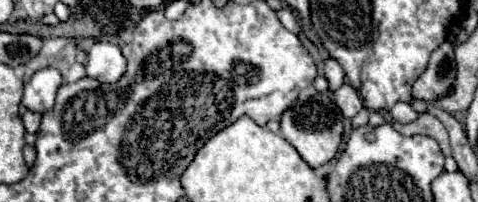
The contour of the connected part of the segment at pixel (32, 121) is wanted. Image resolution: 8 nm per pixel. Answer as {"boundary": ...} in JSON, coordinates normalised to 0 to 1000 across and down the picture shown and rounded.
{"boundary":[[[56,550],[48,569],[48,619],[52,619],[52,649],[56,658],[73,658],[82,639],[82,609],[86,609],[86,569],[82,559],[65,559]]]}

